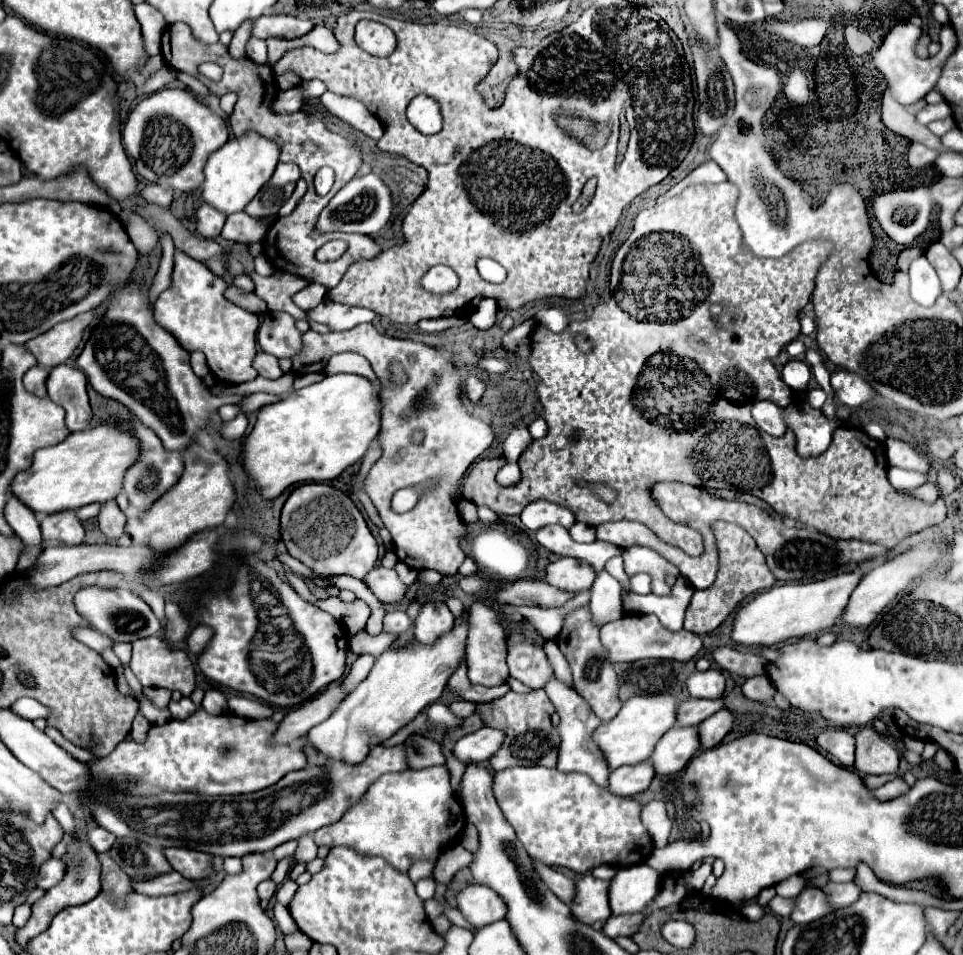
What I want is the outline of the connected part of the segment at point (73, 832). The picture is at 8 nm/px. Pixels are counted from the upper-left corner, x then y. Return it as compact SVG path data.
M63 804L58 805L52 812L52 815L60 823L65 834L68 834L71 837L75 837L77 835L76 822L65 805Z

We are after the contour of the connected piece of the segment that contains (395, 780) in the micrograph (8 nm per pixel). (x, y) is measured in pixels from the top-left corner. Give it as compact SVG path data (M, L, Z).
M442 767L386 773L372 783L370 793L354 805L338 823L314 833L316 845L350 847L360 855L382 857L396 871L408 873L416 861L436 863L440 851L450 847L466 827L464 811L450 785L450 773Z

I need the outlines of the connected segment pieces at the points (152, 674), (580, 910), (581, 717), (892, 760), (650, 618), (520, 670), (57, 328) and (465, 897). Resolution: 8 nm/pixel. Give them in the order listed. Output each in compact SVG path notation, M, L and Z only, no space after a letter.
M152 635L132 643L130 669L144 687L168 687L172 691L180 691L186 697L194 691L194 665L190 657L184 651L170 647L160 635Z
M592 873L580 875L576 881L576 901L570 905L572 915L588 925L596 921L604 923L612 915L608 905L608 885L610 881L596 879Z
M552 679L552 681L548 681L548 685L544 689L546 689L550 701L556 705L556 713L560 715L560 725L558 725L560 745L558 745L556 769L560 769L562 773L572 773L572 771L586 773L600 787L608 787L608 773L610 773L608 761L604 761L604 753L600 753L600 747L592 739L592 735L602 725L602 721L592 713L592 707L574 689L564 685L562 681Z
M864 727L856 735L856 763L862 775L884 775L898 771L898 751L882 739L874 727Z
M626 615L612 625L602 627L602 643L610 651L610 661L638 661L638 659L676 659L676 661L688 661L702 649L702 639L696 633L690 631L668 631L660 625L656 615Z
M520 641L508 647L510 675L530 689L542 689L554 677L554 669L540 645Z
M94 311L82 313L70 321L54 325L54 329L28 341L26 345L36 355L40 367L52 369L54 365L66 363L74 355L74 351L78 349L78 345L82 341L82 335L84 335L86 327L92 323L92 319L94 319Z
M470 885L460 891L458 909L474 927L484 927L506 917L504 901L486 885Z

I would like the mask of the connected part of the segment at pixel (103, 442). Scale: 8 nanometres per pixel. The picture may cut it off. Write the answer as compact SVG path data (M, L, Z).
M104 421L92 429L70 433L62 443L34 453L34 463L12 481L12 495L20 497L36 513L56 513L80 509L90 503L116 499L122 489L124 473L138 461L140 441L120 423Z

